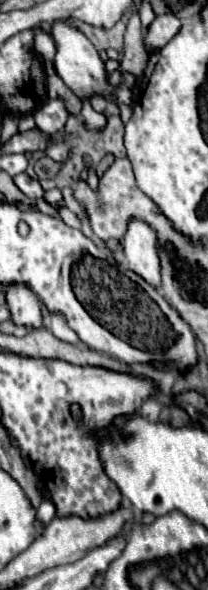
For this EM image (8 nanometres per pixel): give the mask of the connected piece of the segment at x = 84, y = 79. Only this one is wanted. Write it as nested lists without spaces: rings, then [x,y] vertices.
[[[57,19],[51,23],[51,37],[55,41],[55,57],[53,57],[53,65],[57,75],[65,81],[67,87],[73,89],[75,95],[79,95],[81,99],[89,99],[91,95],[99,93],[105,99],[111,99],[111,95],[117,95],[117,101],[121,103],[131,103],[131,91],[129,89],[115,89],[113,85],[109,85],[107,81],[107,73],[105,73],[105,65],[97,53],[97,49],[91,45],[91,41],[71,23]]]

